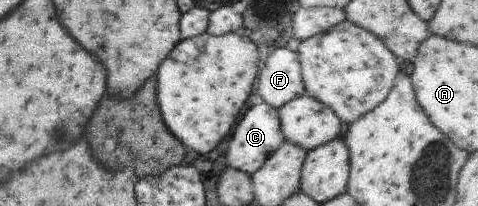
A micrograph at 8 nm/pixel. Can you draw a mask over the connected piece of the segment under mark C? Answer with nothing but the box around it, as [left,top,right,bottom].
[226,101,285,174]

